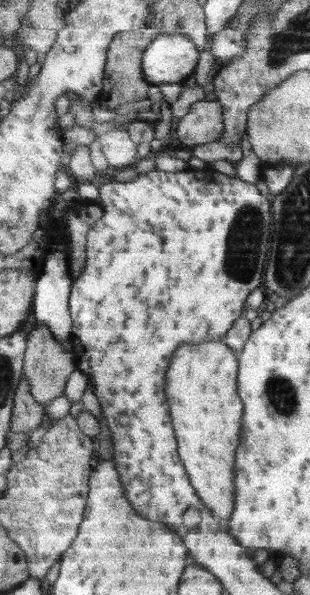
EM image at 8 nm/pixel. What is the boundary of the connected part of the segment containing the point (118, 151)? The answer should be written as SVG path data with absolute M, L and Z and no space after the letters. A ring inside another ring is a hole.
M115 129L96 137L95 141L102 144L102 152L112 167L133 167L139 161L138 144L130 138L127 129Z

